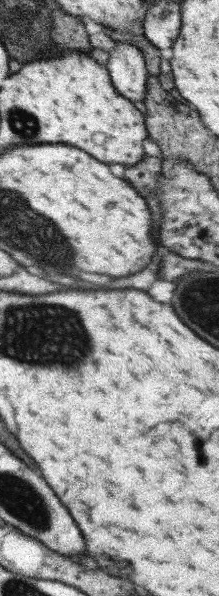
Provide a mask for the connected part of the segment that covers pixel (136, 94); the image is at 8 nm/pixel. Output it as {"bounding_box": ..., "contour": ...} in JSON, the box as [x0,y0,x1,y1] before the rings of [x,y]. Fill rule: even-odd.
{"bounding_box":[107,41,147,101],"contour":[[[115,41],[115,49],[109,53],[107,71],[113,87],[131,101],[141,101],[145,97],[147,69],[141,51],[125,41]]]}

